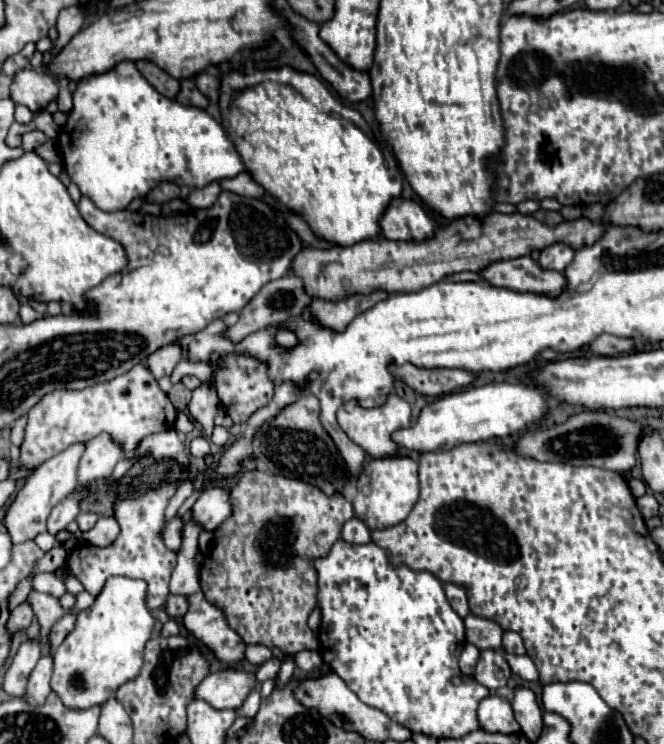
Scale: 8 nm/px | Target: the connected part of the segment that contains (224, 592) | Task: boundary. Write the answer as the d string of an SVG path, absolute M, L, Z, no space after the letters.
M253 470L253 472L245 472L237 484L231 488L229 492L229 502L233 506L233 512L229 518L225 518L217 530L215 530L215 544L213 544L213 550L209 554L209 558L205 556L205 560L201 562L199 566L199 582L201 582L201 590L205 592L205 598L207 602L211 602L213 606L217 606L223 616L227 618L227 624L243 638L245 644L263 644L267 648L275 648L279 646L285 654L297 654L301 650L319 650L319 640L317 640L317 634L307 626L307 618L309 614L315 610L315 604L317 604L317 570L313 566L313 562L317 558L323 558L329 548L341 538L341 526L345 524L347 520L347 512L349 512L349 518L353 516L353 508L347 504L347 500L343 498L343 494L333 494L333 496L327 496L323 490L319 490L317 486L313 484L307 484L307 482L301 482L301 480L295 480L295 478L285 478L281 474L267 474L267 472L259 472L259 470Z

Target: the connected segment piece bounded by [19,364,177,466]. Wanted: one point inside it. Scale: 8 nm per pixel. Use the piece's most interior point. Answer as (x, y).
(131, 406)

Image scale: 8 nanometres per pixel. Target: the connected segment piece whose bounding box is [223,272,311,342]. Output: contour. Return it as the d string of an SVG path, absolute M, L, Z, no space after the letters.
M289 272L289 274L281 276L279 280L271 280L269 284L265 284L257 292L257 296L239 312L239 322L229 326L229 328L225 328L223 336L227 340L231 340L231 342L239 342L239 340L243 340L245 336L249 336L253 332L259 332L259 330L263 330L267 326L273 326L273 324L281 324L291 316L299 316L305 310L305 304L309 304L309 300L311 298L307 296L307 292L303 288L301 278L295 276L293 272Z

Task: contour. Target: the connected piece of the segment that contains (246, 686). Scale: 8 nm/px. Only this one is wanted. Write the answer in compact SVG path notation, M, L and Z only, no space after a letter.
M227 668L209 674L197 686L197 698L213 704L213 708L233 708L239 710L251 690L259 686L255 672L243 668Z

